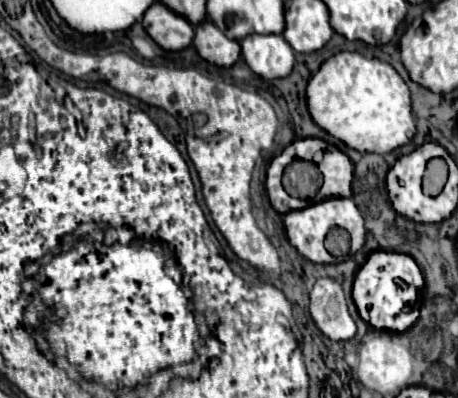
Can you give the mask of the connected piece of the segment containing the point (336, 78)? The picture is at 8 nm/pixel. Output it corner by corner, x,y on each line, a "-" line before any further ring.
338,52
320,66
308,82
308,112
322,130
358,152
388,154
408,144
416,134
416,120
412,116
410,90
406,82
390,64
378,58
366,58
360,52

